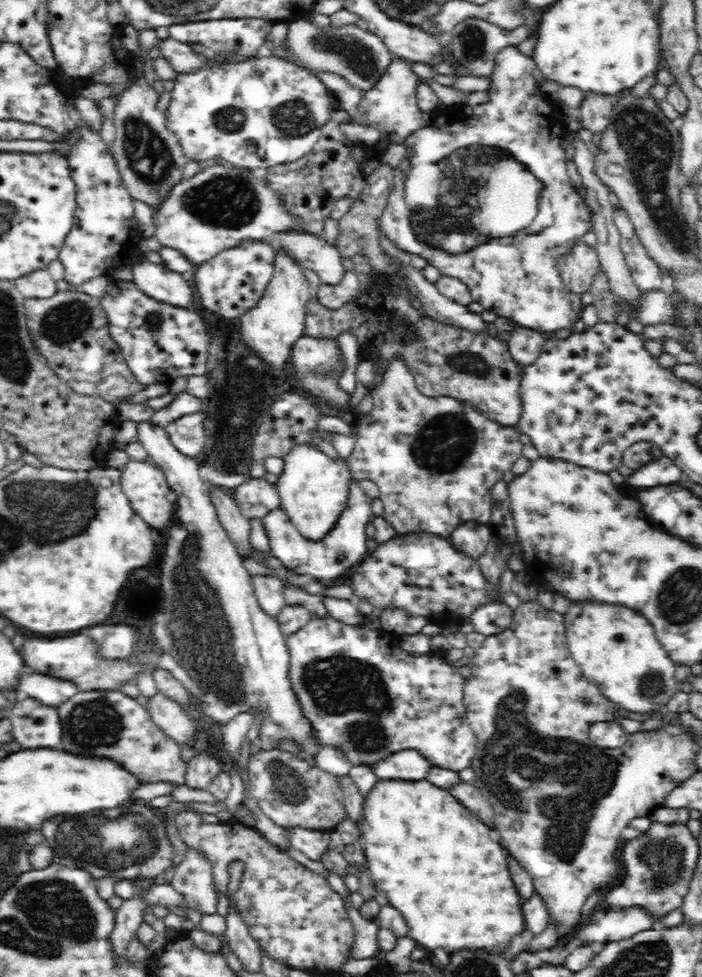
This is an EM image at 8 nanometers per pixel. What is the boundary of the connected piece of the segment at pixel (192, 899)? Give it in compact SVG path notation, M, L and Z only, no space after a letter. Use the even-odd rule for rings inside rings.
M186 845L184 858L174 868L174 878L170 884L186 897L190 906L208 915L214 914L218 911L218 905L210 859L201 848Z

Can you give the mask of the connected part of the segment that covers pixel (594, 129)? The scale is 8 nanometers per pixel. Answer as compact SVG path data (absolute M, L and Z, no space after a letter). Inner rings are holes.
M582 90L579 109L581 112L580 124L592 133L600 133L602 128L610 122L611 108L615 95L595 90Z

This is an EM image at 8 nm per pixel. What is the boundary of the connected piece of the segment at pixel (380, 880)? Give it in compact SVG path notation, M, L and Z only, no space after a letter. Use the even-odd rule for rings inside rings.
M416 780L410 782L378 782L376 788L372 789L363 807L364 822L361 824L361 843L364 866L370 871L372 883L376 889L382 890L387 896L387 903L397 908L402 914L407 924L407 935L412 937L419 947L424 948L429 954L432 950L444 948L448 954L460 952L460 950L486 950L490 954L504 952L514 938L518 938L526 930L526 920L522 914L522 898L514 886L514 880L508 870L506 862L506 848L502 848L498 842L494 842L488 834L486 824L476 820L476 816L470 814L468 808L464 808L456 798L452 798L446 788L440 788L429 784L426 780Z

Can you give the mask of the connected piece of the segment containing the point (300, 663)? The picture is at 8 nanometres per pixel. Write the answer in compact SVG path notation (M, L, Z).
M328 614L324 616L312 615L305 626L296 630L296 632L285 635L285 643L289 654L286 676L290 681L292 694L294 694L295 700L298 701L299 712L302 713L303 720L306 720L308 728L306 734L309 734L310 740L314 740L317 747L332 746L336 748L345 755L345 758L353 766L371 767L386 758L390 758L396 752L414 748L432 767L452 770L454 773L459 773L465 768L471 768L474 750L477 750L477 741L463 703L465 679L460 675L460 667L456 664L442 660L442 655L434 656L432 652L426 652L422 656L412 656L412 653L402 650L396 642L384 642L382 636L374 636L374 632L368 630L368 621L364 620L359 624L346 624Z

